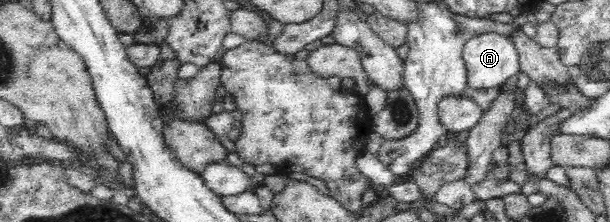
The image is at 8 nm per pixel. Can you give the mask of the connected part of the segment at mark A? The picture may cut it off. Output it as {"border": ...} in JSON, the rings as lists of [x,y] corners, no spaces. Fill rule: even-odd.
{"border":[[[496,33],[479,34],[467,40],[462,46],[462,61],[466,67],[466,84],[476,90],[496,88],[521,71],[514,44],[508,37]]]}

